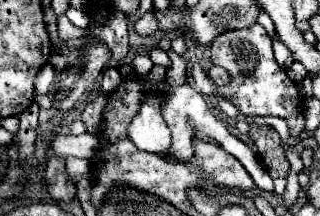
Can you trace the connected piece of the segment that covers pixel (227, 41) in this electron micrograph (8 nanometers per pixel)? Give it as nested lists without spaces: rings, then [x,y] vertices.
[[[256,23],[240,31],[226,31],[222,37],[212,41],[210,51],[212,63],[224,67],[230,75],[230,83],[226,87],[218,87],[218,95],[228,99],[242,115],[274,115],[286,119],[292,137],[298,137],[304,131],[304,95],[300,87],[288,77],[286,69],[280,69],[276,63],[272,39],[262,25]]]

